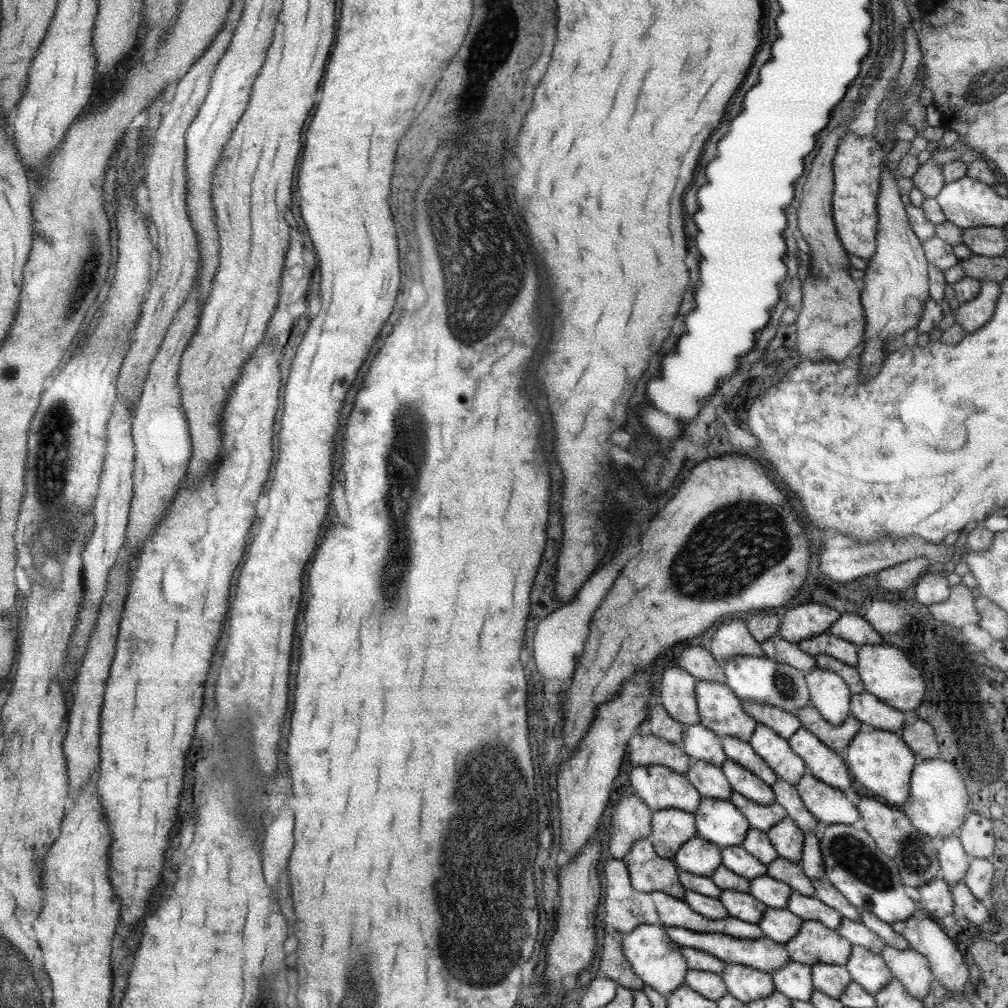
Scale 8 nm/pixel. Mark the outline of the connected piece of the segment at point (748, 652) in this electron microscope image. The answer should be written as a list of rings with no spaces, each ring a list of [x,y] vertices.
[[[739,620],[719,625],[709,642],[709,653],[719,664],[735,656],[764,657],[760,643],[749,634],[746,623]]]

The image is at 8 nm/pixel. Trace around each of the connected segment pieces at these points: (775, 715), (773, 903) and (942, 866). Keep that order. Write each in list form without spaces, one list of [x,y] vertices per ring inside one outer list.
[[[748,700],[742,702],[741,706],[743,712],[753,718],[757,725],[764,725],[781,738],[788,739],[801,727],[798,718],[782,708]]]
[[[766,874],[750,879],[748,893],[767,907],[785,909],[792,890]]]
[[[956,833],[939,840],[936,851],[939,861],[936,876],[943,879],[949,886],[955,886],[963,880],[966,868],[969,868],[970,856],[965,854]]]

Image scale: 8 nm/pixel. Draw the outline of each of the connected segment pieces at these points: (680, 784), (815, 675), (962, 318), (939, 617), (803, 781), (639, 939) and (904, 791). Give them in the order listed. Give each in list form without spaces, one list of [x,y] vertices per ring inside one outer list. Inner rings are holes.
[[[665,766],[632,767],[629,772],[630,786],[635,794],[652,811],[675,808],[693,813],[699,807],[700,794],[685,778]]]
[[[815,668],[804,675],[810,704],[829,725],[838,726],[850,716],[848,687],[837,674]]]
[[[992,280],[980,281],[977,297],[960,303],[955,320],[965,333],[973,333],[991,319],[995,312],[999,284]]]
[[[961,582],[949,587],[949,596],[943,602],[930,604],[929,612],[937,622],[951,624],[960,632],[963,626],[979,621],[971,591]]]
[[[809,772],[803,773],[795,788],[805,809],[825,824],[851,825],[860,817],[842,790],[822,783]]]
[[[638,925],[628,933],[622,933],[622,953],[629,962],[632,971],[662,996],[667,998],[673,990],[685,982],[688,969],[685,958],[681,956],[680,945],[666,935],[665,929],[659,925]]]
[[[862,728],[842,753],[844,763],[853,780],[871,790],[887,805],[900,808],[907,800],[910,787],[910,776],[917,758],[901,740],[899,733],[879,728]]]

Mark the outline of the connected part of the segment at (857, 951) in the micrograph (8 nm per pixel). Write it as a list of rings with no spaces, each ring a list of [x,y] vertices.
[[[862,946],[851,947],[844,967],[848,970],[850,980],[859,984],[867,994],[879,992],[892,979],[882,956]]]

